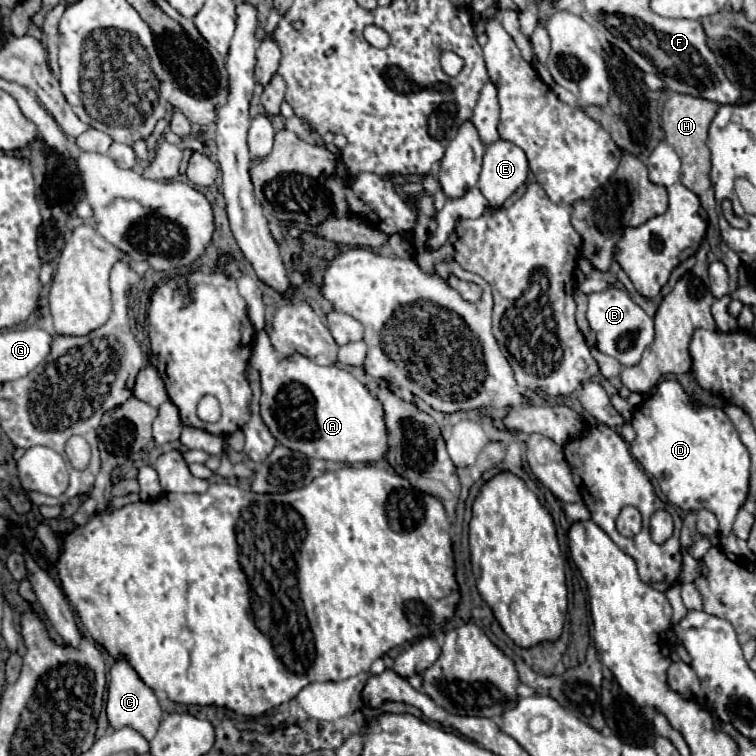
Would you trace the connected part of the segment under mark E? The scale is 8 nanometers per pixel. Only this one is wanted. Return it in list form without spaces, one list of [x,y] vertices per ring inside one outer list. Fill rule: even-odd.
[[[499,140],[485,150],[479,190],[493,208],[499,208],[527,180],[527,156],[511,142]]]

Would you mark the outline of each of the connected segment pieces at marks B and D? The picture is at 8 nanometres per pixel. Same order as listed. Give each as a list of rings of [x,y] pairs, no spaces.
[[[609,284],[609,288],[603,292],[589,294],[587,320],[595,332],[597,348],[607,356],[617,358],[623,366],[635,366],[641,360],[643,350],[653,342],[653,318],[647,316],[643,308],[629,298],[625,288],[615,284]]]
[[[663,380],[655,388],[655,392],[639,408],[635,408],[633,428],[637,432],[637,438],[631,444],[631,454],[639,460],[639,464],[647,474],[651,474],[655,480],[661,480],[659,488],[667,496],[667,500],[685,512],[691,510],[697,512],[703,508],[713,512],[719,520],[721,536],[727,536],[739,508],[747,500],[749,468],[751,468],[749,450],[741,442],[739,432],[729,420],[729,416],[721,408],[713,408],[705,404],[693,408],[693,396],[687,394],[677,380]]]

